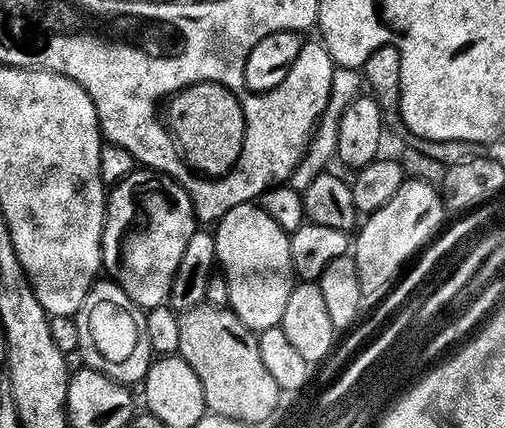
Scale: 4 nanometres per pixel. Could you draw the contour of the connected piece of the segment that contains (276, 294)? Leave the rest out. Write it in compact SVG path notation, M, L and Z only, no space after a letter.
M250 204L231 208L231 212L227 212L227 216L216 223L215 237L219 270L225 275L227 284L230 285L228 309L237 314L239 320L243 320L243 324L254 332L280 327L283 316L287 312L287 300L291 300L291 292L295 285L291 244L289 243L290 235L260 205Z

